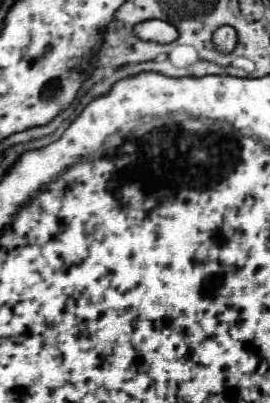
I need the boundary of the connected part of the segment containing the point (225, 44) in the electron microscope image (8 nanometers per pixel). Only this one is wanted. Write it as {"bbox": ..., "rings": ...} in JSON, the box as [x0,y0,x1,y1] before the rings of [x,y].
{"bbox":[213,25,237,53],"rings":[[[231,25],[219,27],[219,33],[213,33],[213,45],[217,47],[217,43],[221,53],[231,53],[237,47],[237,31]]]}

